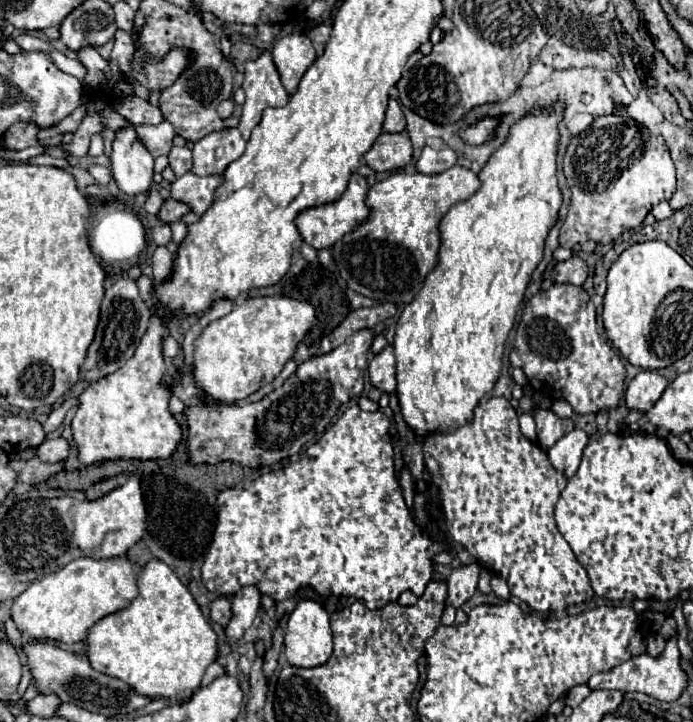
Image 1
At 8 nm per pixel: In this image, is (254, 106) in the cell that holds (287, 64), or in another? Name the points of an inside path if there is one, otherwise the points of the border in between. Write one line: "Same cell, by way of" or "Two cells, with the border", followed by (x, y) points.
Two cells, with the border (271, 49), (282, 85), (290, 96)

